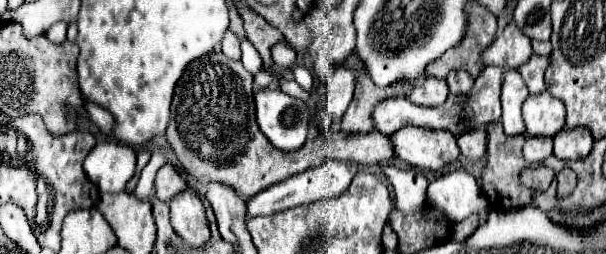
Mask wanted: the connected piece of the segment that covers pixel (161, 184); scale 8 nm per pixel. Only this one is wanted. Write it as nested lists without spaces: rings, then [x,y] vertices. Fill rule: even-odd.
[[[164,164],[154,180],[154,192],[156,198],[162,202],[168,202],[170,198],[174,198],[178,192],[182,192],[186,188],[186,182],[182,180],[182,176],[176,172],[176,168],[172,164]]]

